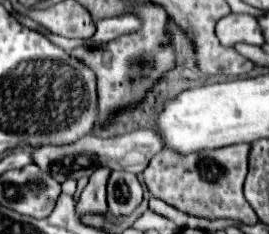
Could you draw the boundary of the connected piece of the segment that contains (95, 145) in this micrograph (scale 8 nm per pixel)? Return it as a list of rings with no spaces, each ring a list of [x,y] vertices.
[[[134,130],[130,134],[114,136],[114,138],[98,138],[98,136],[84,136],[72,144],[64,146],[42,146],[34,152],[34,162],[48,172],[54,180],[64,182],[70,176],[90,176],[96,168],[106,166],[110,170],[130,170],[134,174],[144,172],[150,158],[162,150],[162,142],[158,140],[158,134],[154,130]]]

